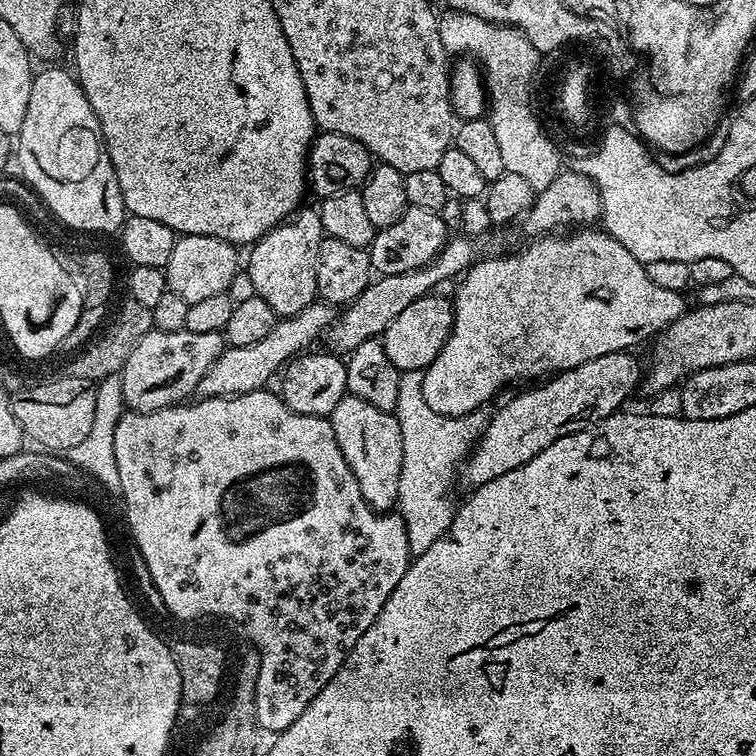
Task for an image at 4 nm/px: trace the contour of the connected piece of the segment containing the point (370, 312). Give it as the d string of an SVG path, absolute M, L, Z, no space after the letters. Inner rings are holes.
M468 238L459 239L449 239L443 250L424 268L410 270L406 274L390 274L373 279L368 288L362 290L362 294L358 294L358 298L351 300L341 311L344 313L340 312L329 325L326 331L326 339L328 338L329 344L327 347L333 353L347 354L353 352L358 346L362 346L362 342L383 337L386 326L390 326L390 322L394 322L394 318L398 318L398 314L402 314L402 310L406 310L406 306L410 306L410 302L418 302L418 298L439 289L436 287L443 280L448 280L451 276L456 278L467 272L474 263L473 241Z

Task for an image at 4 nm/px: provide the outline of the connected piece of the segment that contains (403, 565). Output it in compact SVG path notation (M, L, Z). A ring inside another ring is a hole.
M267 390L241 396L196 398L153 412L125 411L114 430L114 462L118 462L118 493L124 499L124 516L128 519L132 540L140 547L140 556L148 567L148 576L161 602L184 620L196 620L199 616L225 616L244 627L260 657L256 683L257 725L269 734L286 730L286 726L291 726L302 710L310 706L318 690L334 678L354 642L370 630L374 618L378 618L382 606L386 606L386 598L390 598L390 594L394 594L394 586L402 582L402 574L406 574L413 559L402 518L395 511L375 512L366 498L362 498L358 478L354 478L354 470L346 466L346 458L342 458L342 450L338 450L338 438L334 438L331 419L298 414L287 408L277 393Z

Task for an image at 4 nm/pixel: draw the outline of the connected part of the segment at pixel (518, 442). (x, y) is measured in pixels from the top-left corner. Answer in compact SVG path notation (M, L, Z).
M627 351L590 358L590 362L582 362L582 366L555 373L535 386L525 387L528 388L525 392L506 401L496 413L493 411L489 415L484 435L460 465L459 483L461 480L468 490L481 488L486 482L502 474L510 474L510 470L530 462L530 458L558 442L558 438L586 430L590 425L621 411L627 405L624 403L628 395L638 388L642 380L642 364L640 368L632 355L631 351Z

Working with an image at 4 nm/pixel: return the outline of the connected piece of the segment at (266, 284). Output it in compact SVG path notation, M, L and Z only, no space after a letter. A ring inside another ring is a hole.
M297 211L251 245L249 252L252 253L249 254L246 264L250 282L254 282L256 295L262 298L262 302L270 302L270 310L274 310L280 318L298 315L317 299L318 250L326 237L319 211L304 211Z

